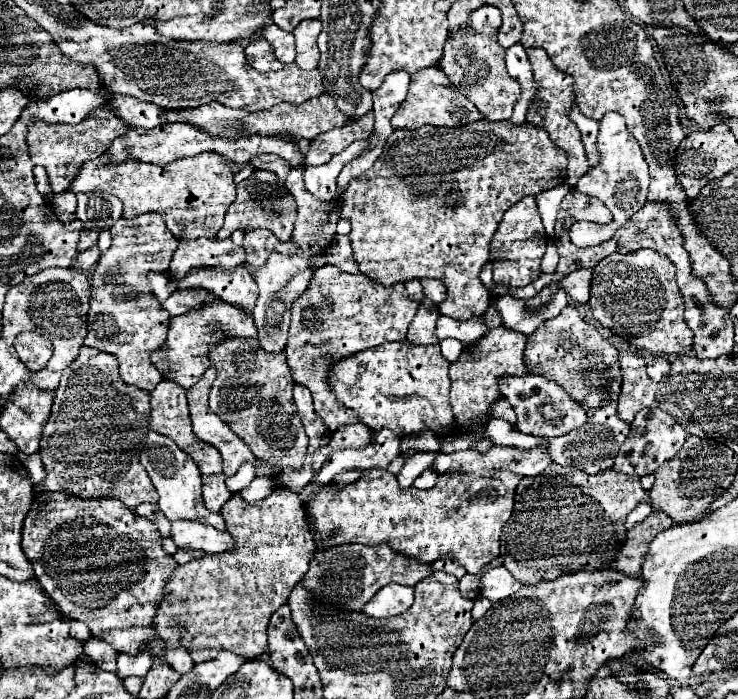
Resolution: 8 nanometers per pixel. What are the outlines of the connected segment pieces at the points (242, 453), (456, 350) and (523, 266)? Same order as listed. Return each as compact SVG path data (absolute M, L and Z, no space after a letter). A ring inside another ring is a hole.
M210 366L210 368L202 374L202 378L200 378L200 380L188 390L188 394L186 394L186 396L188 396L190 420L192 420L194 434L196 434L200 440L204 440L204 442L208 442L208 444L212 444L212 446L218 448L218 452L222 454L222 460L224 460L224 476L234 476L242 464L252 464L252 466L256 468L256 476L270 476L270 474L276 474L276 472L280 470L278 466L274 468L274 466L270 466L266 460L256 458L256 456L252 454L252 450L230 430L230 426L226 426L226 424L210 410L210 406L208 406L208 394L210 394L210 388L212 388L214 378L216 378L216 368Z
M446 338L440 342L440 346L442 346L442 354L448 362L454 362L460 356L460 352L464 350L464 344L456 338Z
M526 196L516 206L508 208L498 230L490 242L490 262L494 266L494 282L510 288L522 288L540 278L540 262L546 250L546 232L534 202L534 196Z

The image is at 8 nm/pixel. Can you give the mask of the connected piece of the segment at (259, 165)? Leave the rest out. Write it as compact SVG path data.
M256 154L250 158L248 162L250 166L254 166L256 170L270 170L270 172L276 172L278 178L286 180L286 174L288 174L288 162L276 154Z

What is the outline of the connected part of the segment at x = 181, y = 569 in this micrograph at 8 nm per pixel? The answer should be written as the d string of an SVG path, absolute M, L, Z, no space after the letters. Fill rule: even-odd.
M274 488L272 494L260 504L248 504L238 498L238 494L232 494L220 512L226 520L226 530L232 532L232 538L236 540L236 548L222 554L206 554L178 566L170 582L166 582L166 602L162 604L162 610L158 610L158 618L154 618L154 626L158 626L158 636L168 642L166 646L182 646L190 650L196 664L216 658L222 650L240 654L246 660L264 654L266 626L270 614L288 600L292 588L302 580L316 552L314 534L310 532L304 518L306 514L302 510L302 500L298 494L286 488Z

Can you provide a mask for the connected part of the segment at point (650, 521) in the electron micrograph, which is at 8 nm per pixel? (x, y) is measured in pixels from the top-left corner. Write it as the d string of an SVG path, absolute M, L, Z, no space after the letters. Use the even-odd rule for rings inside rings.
M650 514L644 522L630 528L624 546L616 556L614 568L628 574L628 576L638 574L642 570L642 562L646 558L644 554L652 542L652 538L672 524L674 522L670 518L666 518L666 514Z

